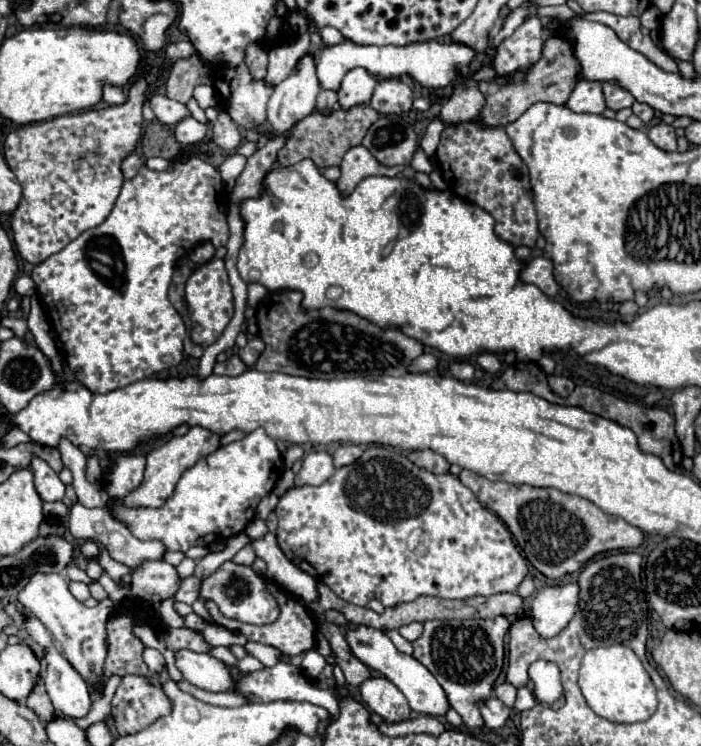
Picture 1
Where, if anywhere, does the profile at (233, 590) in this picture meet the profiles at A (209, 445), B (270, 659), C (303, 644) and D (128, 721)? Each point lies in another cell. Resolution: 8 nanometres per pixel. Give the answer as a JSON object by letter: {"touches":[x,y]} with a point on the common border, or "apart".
{"A":"apart","B":"apart","C":{"touches":[246,622]},"D":"apart"}

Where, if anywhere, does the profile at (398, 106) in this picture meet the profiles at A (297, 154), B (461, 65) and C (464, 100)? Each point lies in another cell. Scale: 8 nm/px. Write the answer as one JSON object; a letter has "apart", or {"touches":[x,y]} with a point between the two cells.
{"A":{"touches":[373,109]},"B":{"touches":[388,79]},"C":"apart"}

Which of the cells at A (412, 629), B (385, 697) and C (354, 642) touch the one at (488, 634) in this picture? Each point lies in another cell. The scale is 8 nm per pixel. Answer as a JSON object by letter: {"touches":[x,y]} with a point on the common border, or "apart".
{"A":{"touches":[420,634]},"B":"apart","C":{"touches":[434,677]}}

